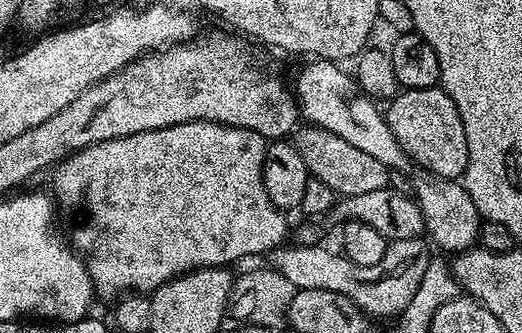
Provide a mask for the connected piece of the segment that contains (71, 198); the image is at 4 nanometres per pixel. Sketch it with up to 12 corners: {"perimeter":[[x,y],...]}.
{"perimeter":[[186,122],[53,170],[96,295],[286,243],[255,130]]}

